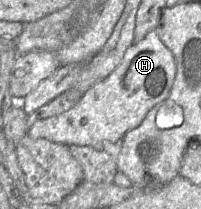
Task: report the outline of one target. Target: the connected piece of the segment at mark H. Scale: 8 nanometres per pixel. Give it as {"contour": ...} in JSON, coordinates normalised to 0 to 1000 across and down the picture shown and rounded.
{"contour":[[[756,144],[706,191],[657,206],[572,330],[453,411],[353,522],[169,584],[139,608],[134,651],[333,699],[512,703],[517,684],[607,670],[771,502],[831,474],[871,364],[861,254]]]}

